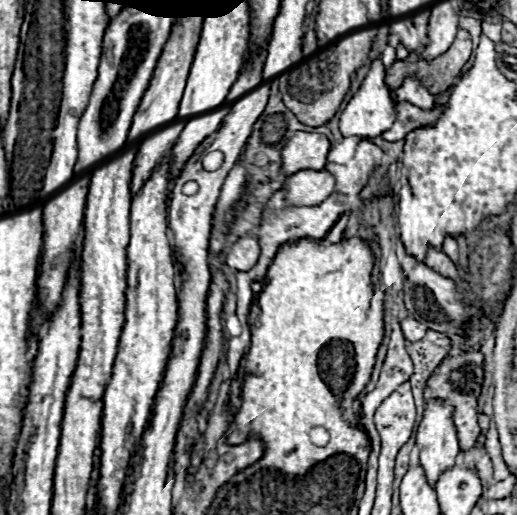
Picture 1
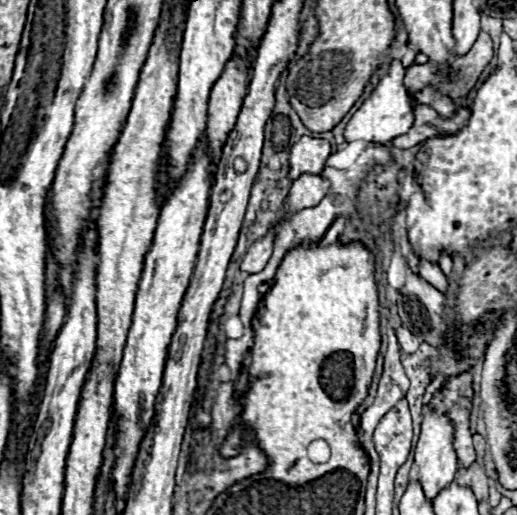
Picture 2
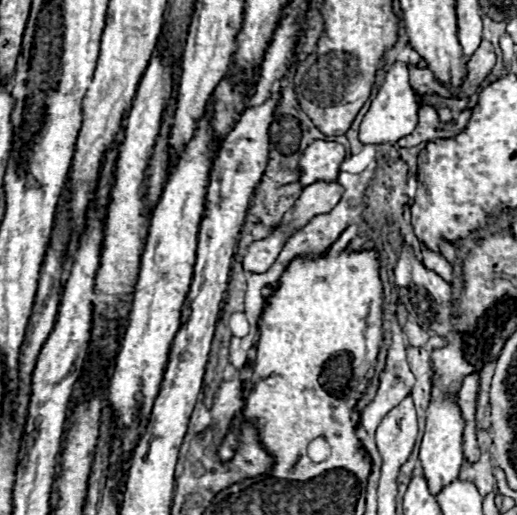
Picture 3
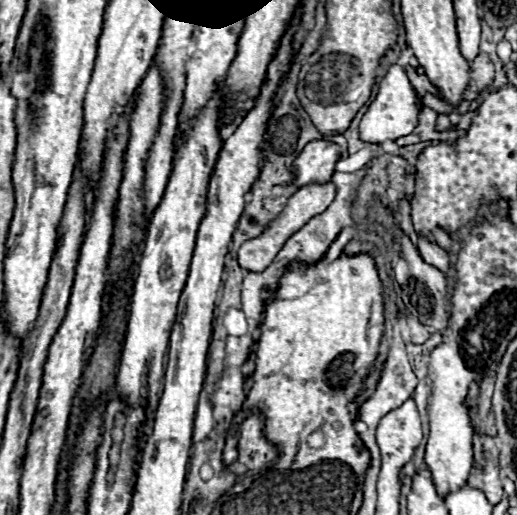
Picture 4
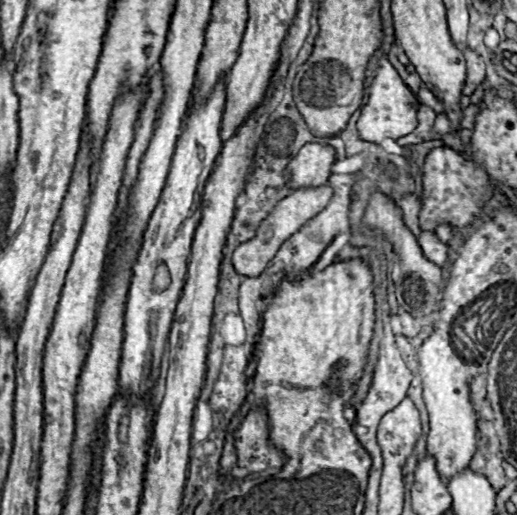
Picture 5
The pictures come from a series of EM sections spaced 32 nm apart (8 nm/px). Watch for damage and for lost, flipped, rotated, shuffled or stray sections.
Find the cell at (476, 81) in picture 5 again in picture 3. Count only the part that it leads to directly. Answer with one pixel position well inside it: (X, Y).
(481, 66)

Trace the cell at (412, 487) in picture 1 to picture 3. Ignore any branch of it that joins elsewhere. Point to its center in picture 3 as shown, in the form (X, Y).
(423, 513)

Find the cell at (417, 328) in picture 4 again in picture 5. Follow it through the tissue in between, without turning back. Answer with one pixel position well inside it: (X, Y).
(411, 327)

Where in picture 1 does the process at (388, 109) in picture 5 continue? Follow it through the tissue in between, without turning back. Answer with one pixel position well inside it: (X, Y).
(373, 110)

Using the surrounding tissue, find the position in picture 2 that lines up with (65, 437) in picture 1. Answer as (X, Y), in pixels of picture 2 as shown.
(77, 431)

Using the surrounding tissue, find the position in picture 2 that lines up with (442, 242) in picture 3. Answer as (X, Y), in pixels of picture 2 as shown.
(438, 248)

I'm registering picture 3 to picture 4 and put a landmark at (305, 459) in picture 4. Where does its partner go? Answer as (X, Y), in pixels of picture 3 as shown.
(307, 470)

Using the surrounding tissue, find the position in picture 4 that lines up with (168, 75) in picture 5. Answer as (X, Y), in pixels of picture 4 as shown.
(161, 78)

